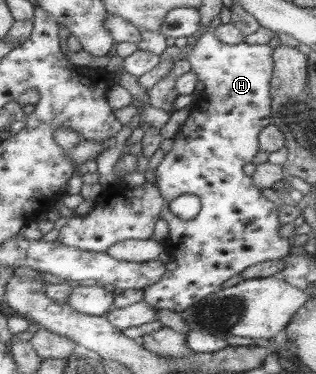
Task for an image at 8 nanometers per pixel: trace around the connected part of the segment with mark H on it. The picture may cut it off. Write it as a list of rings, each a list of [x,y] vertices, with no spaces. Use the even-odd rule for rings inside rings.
[[[212,31],[202,33],[194,42],[194,47],[184,59],[188,60],[190,69],[196,73],[198,80],[202,81],[202,93],[210,109],[193,109],[187,115],[172,137],[172,149],[163,155],[156,166],[155,175],[149,176],[164,201],[170,201],[182,194],[190,194],[200,200],[200,209],[192,219],[178,219],[168,210],[166,204],[162,206],[161,218],[167,222],[168,227],[168,243],[164,243],[164,247],[170,256],[174,257],[173,261],[178,267],[162,275],[157,283],[143,291],[143,300],[150,308],[178,313],[198,303],[204,296],[219,290],[224,281],[240,274],[246,267],[288,256],[290,243],[288,239],[281,238],[278,232],[278,208],[274,202],[264,198],[260,190],[252,185],[251,177],[242,172],[242,167],[252,161],[259,149],[260,130],[272,121],[269,81],[272,77],[273,49],[266,44],[248,45],[244,42],[226,45],[218,41]],[[196,113],[202,113],[202,121],[198,121]]]

